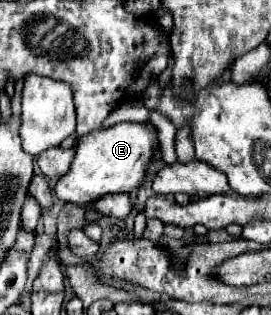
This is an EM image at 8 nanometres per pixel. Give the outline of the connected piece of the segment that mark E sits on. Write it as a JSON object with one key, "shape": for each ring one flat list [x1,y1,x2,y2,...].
{"shape":[[118,123,110,129,98,129,86,137,80,137,68,173,62,175,54,187,56,197,72,205,86,207,110,193,130,193,146,179,144,167,152,161,154,141,156,127,152,123]]}

